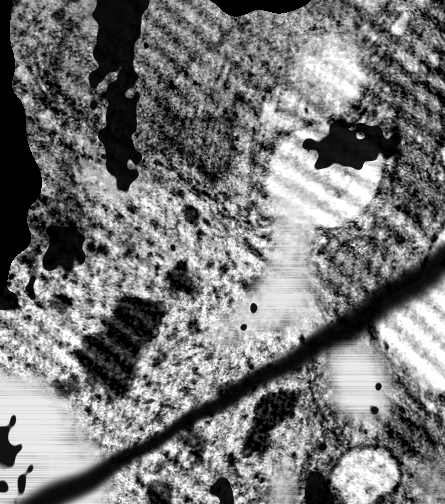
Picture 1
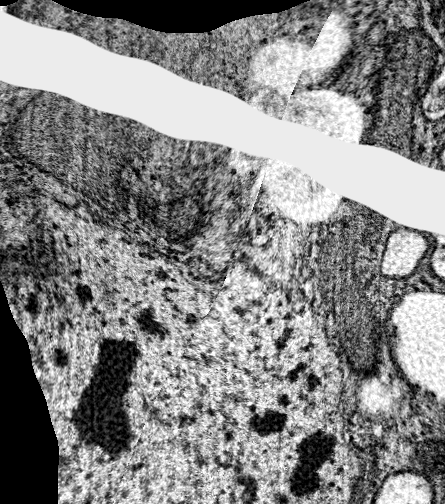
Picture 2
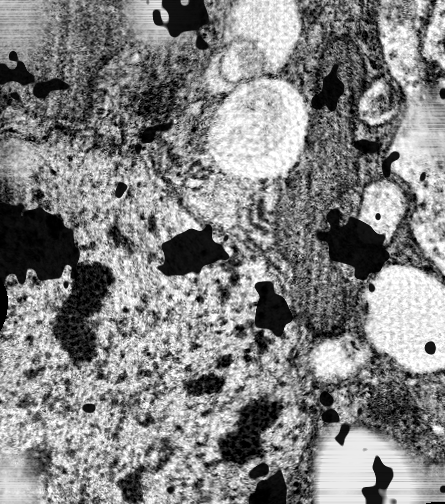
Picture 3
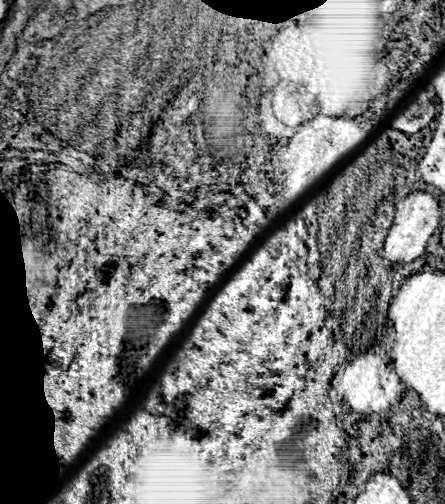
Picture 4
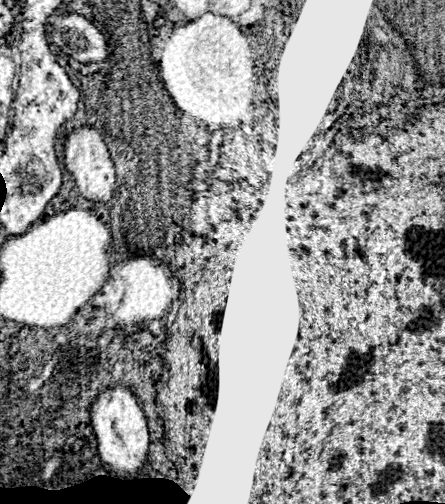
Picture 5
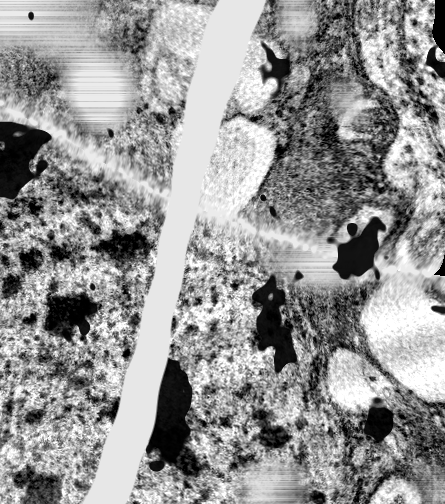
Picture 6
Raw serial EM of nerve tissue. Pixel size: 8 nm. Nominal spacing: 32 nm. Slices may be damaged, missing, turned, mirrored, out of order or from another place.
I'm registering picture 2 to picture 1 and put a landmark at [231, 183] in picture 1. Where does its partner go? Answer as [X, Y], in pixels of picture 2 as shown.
[207, 246]

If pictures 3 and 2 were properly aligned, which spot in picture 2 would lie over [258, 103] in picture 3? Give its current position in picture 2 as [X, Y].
[304, 113]

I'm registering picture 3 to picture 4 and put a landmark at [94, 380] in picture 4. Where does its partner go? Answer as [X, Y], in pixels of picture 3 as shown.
[36, 327]

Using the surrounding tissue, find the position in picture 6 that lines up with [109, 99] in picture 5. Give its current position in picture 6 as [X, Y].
[339, 176]

